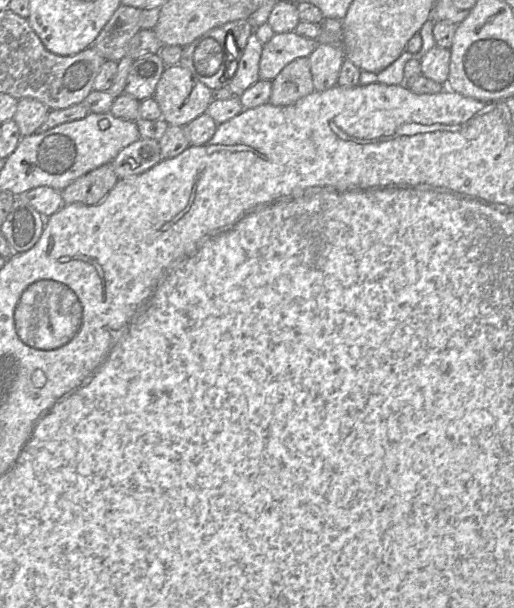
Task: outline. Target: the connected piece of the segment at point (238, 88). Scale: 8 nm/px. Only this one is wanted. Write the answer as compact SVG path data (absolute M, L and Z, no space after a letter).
M253 32L248 38L243 54L238 61L237 69L227 86L233 96L239 97L260 79L259 62L262 49L263 44Z

